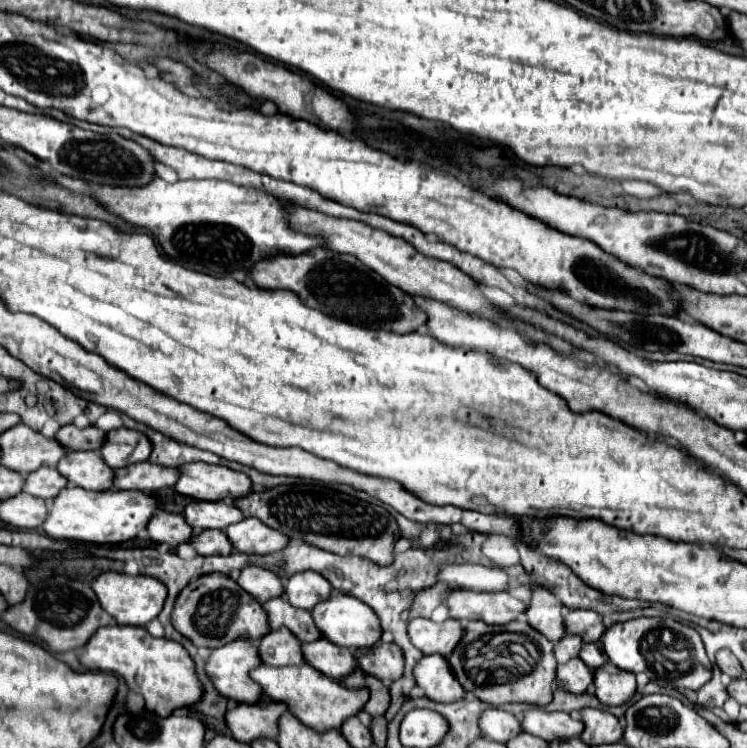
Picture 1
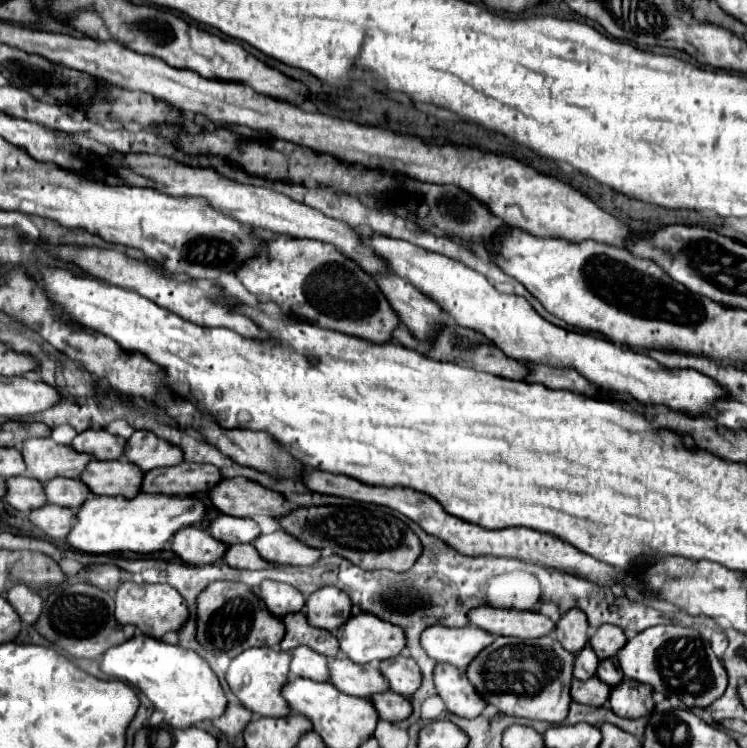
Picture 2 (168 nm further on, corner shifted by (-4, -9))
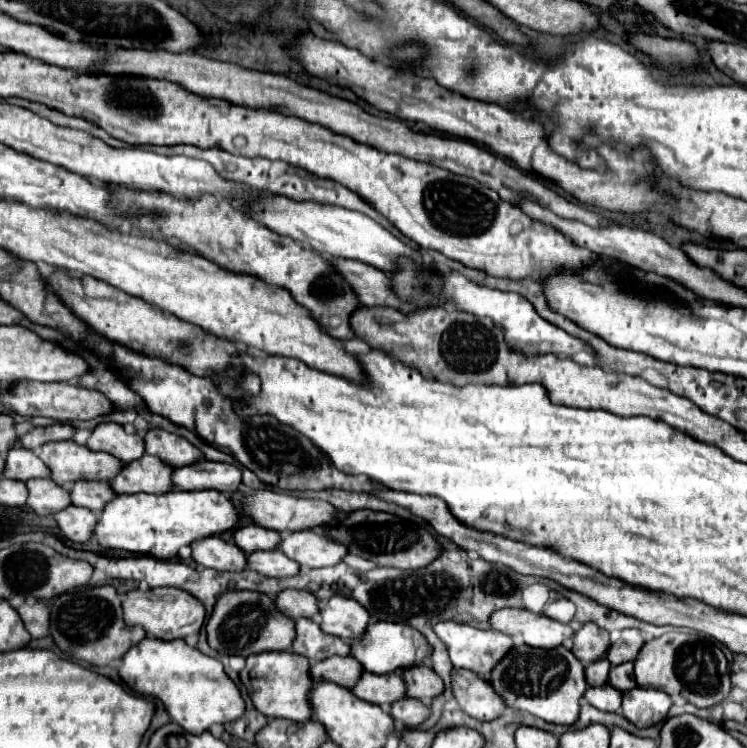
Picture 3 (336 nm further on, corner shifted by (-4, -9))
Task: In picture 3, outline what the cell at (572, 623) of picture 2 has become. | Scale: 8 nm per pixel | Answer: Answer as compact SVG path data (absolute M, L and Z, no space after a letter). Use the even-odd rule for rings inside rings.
M585 624L579 632L575 632L571 652L583 664L589 664L589 662L595 662L599 658L605 658L607 644L611 644L607 630L601 630L595 624Z

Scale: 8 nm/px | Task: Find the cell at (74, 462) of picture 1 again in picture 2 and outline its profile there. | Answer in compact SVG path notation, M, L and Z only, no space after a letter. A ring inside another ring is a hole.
M91 460L83 474L81 482L97 496L123 496L135 498L143 480L143 470L125 460L99 462Z

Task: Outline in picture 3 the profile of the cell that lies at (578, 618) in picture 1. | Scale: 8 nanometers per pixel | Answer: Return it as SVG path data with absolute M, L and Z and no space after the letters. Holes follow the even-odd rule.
M627 630L619 640L615 640L607 652L607 660L611 664L623 664L623 662L633 662L635 656L639 654L639 648L643 646L643 636L639 630Z

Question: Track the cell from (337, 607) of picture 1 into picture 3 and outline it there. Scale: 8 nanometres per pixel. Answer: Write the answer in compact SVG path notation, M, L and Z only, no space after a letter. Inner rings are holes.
M377 622L369 624L367 632L361 638L349 640L353 656L363 664L365 670L369 672L393 672L393 670L403 670L411 668L415 664L423 664L427 656L431 656L431 644L427 644L425 636L407 626L407 624L395 624L395 622Z

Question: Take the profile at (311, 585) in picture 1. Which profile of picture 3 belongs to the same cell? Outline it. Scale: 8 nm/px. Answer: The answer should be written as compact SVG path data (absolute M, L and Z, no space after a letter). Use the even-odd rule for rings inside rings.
M333 596L321 606L319 616L323 632L345 640L361 636L369 624L369 612L357 600L345 596Z

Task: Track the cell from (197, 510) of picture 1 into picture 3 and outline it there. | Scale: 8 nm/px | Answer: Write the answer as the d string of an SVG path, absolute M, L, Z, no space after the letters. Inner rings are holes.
M245 524L239 530L235 530L233 540L243 552L251 554L251 552L257 552L257 550L275 550L275 548L279 548L281 534L275 532L275 530L263 528L259 524Z

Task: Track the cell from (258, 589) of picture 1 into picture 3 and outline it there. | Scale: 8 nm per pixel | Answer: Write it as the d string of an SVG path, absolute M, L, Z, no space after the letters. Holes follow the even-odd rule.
M283 590L279 592L275 604L283 614L291 616L293 620L315 618L319 614L319 600L307 590Z

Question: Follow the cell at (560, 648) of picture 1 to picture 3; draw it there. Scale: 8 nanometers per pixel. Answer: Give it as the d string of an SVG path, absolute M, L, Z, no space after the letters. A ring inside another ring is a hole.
M607 658L589 664L589 666L585 668L587 682L589 682L591 686L595 686L595 684L607 684L607 672L609 672L609 666L611 666L611 664L609 664Z

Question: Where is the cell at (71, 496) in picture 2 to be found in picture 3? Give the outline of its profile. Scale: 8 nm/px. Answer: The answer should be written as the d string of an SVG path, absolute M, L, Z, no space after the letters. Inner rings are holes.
M79 480L73 484L71 490L71 502L75 506L85 506L93 512L101 512L103 504L107 504L107 500L113 500L117 494L111 494L111 486L109 482L87 482L87 480Z

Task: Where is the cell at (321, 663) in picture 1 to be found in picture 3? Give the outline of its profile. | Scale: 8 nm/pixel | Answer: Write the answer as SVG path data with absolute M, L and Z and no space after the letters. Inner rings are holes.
M363 672L357 686L353 688L353 694L371 704L391 706L395 700L405 698L405 684L399 672L389 674Z

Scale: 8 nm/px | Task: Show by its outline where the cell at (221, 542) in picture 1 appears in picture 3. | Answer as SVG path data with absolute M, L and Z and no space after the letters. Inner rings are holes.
M259 550L247 556L249 568L271 578L289 578L299 574L301 566L295 560L289 560L283 552L279 550Z

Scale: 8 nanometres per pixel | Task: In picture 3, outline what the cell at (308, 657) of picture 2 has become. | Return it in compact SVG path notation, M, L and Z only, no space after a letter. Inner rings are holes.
M331 656L327 660L321 660L311 666L311 678L315 682L329 680L345 688L353 688L355 680L363 672L363 666L355 662L355 656Z

